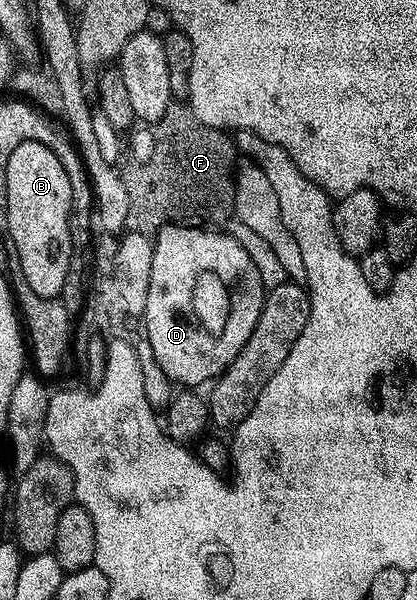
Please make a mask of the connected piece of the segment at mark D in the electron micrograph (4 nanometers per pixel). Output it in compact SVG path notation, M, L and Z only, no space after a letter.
M221 230L217 236L199 235L199 234L183 234L173 231L164 236L158 242L158 254L154 259L154 274L151 281L151 289L147 291L147 309L143 316L145 322L144 338L148 339L151 349L155 353L155 361L159 361L159 369L163 369L163 373L174 384L180 385L185 389L200 388L200 383L208 384L210 381L216 380L218 375L222 375L231 365L231 361L235 361L235 357L239 357L239 353L243 349L243 345L247 345L247 337L251 337L251 333L255 329L255 325L261 316L261 310L265 304L267 294L267 283L264 283L263 272L255 267L255 264L248 257L247 250L243 249L243 245Z

